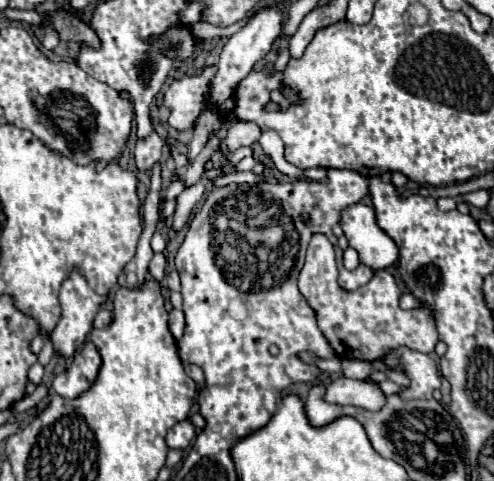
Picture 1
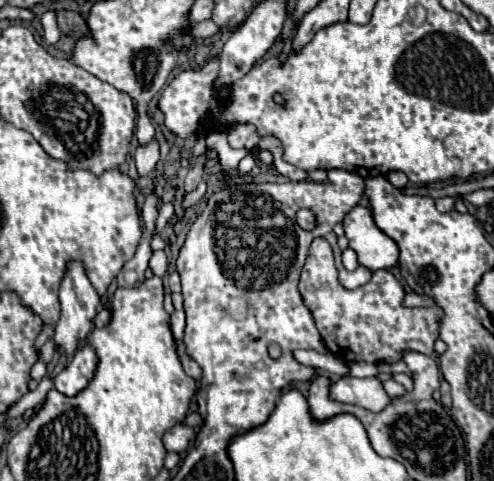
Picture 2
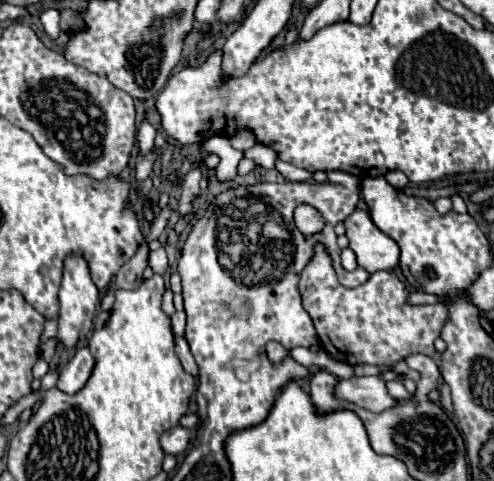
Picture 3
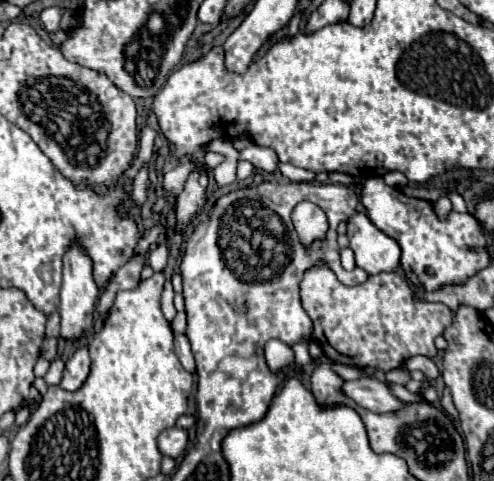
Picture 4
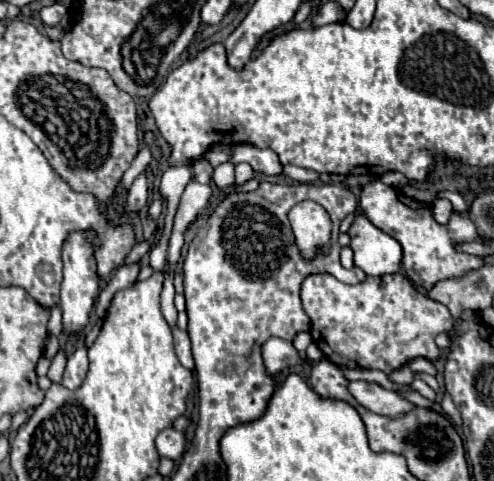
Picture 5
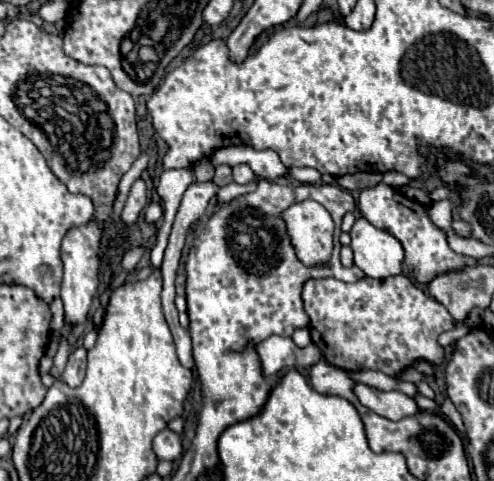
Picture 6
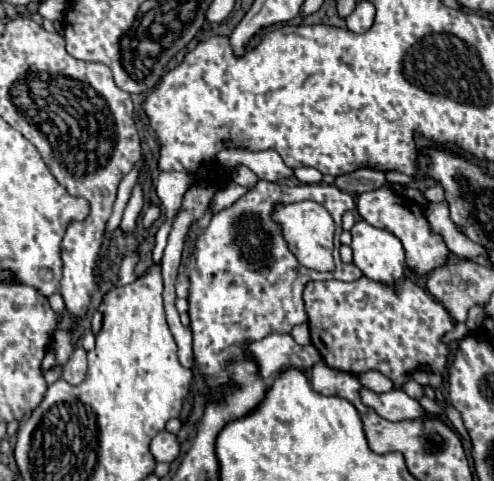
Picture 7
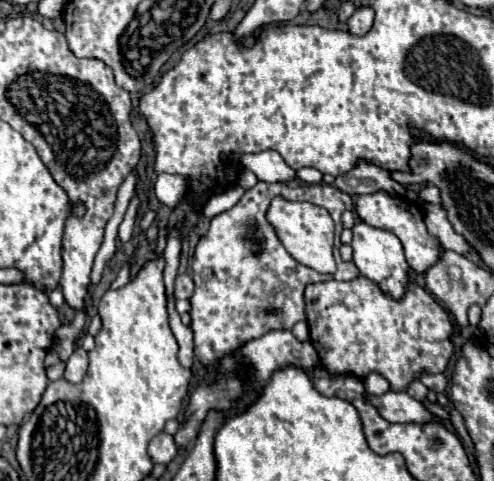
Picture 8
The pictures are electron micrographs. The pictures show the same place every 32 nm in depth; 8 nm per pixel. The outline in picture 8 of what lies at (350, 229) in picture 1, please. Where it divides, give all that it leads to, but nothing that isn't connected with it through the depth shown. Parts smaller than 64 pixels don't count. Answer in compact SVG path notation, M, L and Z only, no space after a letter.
M364 222L356 224L352 228L354 232L354 240L352 240L352 248L354 248L354 264L360 270L362 276L366 276L368 280L376 282L380 286L380 290L384 294L388 294L394 300L402 300L402 296L406 294L408 282L410 282L410 274L408 274L408 262L404 258L404 250L400 240L388 232L388 230L380 230L380 228L372 228Z

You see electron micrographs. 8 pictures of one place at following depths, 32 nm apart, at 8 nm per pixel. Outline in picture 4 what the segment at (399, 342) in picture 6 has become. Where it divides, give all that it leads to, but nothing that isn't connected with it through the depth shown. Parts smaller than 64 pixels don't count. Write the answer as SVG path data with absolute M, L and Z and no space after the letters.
M318 266L304 274L304 280L300 284L300 298L306 314L314 324L312 338L322 348L322 352L332 362L342 362L358 368L376 368L382 372L390 372L398 368L402 362L406 362L408 358L418 354L434 358L438 354L434 346L436 336L440 336L452 324L452 312L446 304L418 300L410 284L398 274L382 272L376 276L368 276L364 284L346 286L340 280L336 280L332 270L328 270L326 266Z

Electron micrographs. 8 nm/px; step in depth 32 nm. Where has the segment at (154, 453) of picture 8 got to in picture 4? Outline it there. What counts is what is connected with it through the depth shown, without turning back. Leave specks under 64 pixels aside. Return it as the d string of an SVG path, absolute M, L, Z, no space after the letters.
M168 428L158 436L158 450L164 456L170 458L180 458L186 450L186 442L188 442L188 432L180 430L180 428Z

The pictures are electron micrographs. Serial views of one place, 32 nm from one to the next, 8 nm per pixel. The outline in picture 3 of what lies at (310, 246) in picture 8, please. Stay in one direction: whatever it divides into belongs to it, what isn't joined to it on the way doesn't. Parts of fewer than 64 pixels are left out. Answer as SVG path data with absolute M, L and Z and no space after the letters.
M300 204L296 210L294 210L294 224L296 228L306 236L314 236L314 234L320 234L322 228L324 228L324 216L310 204Z

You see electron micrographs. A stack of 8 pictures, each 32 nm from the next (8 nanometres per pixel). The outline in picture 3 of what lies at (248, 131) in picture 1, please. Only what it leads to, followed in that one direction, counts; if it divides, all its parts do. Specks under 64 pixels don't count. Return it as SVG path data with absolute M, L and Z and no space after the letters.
M240 130L236 136L230 138L230 144L232 144L236 150L248 150L250 146L256 144L256 138L254 138L252 132L248 132L248 130Z

